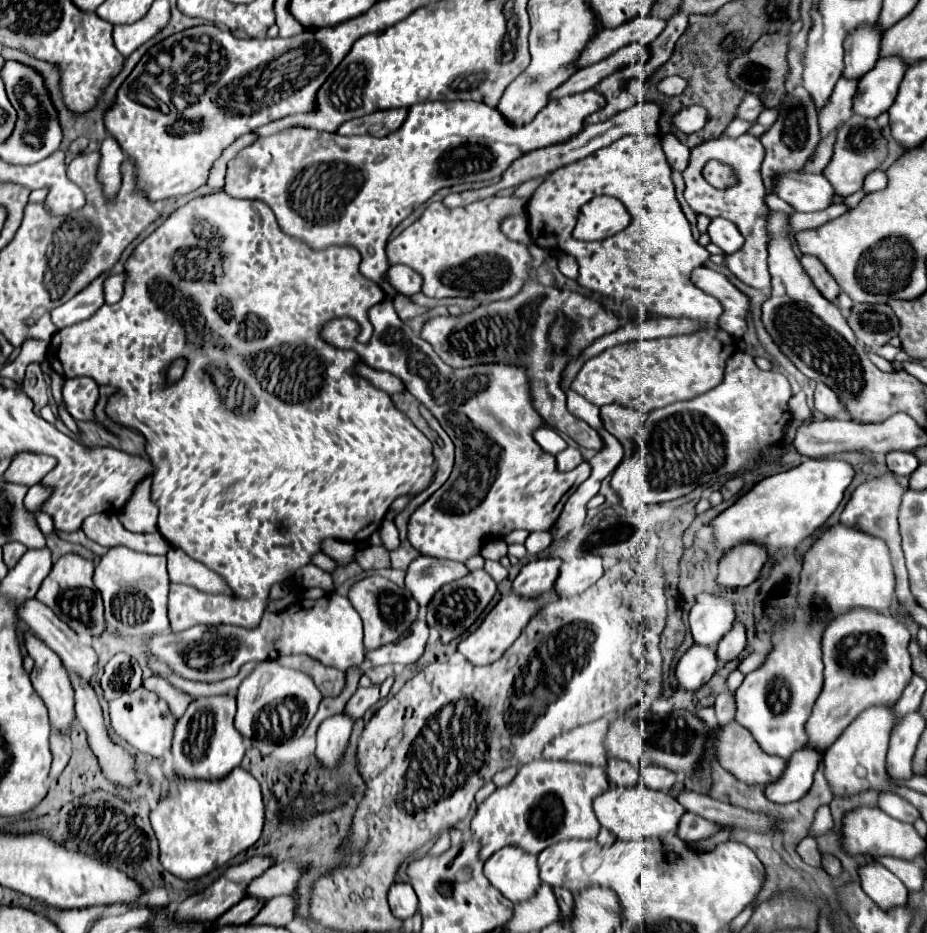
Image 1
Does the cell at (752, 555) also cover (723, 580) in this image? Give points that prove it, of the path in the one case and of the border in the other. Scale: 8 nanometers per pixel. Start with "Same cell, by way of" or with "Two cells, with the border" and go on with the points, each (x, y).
Same cell, by way of (735, 565)

